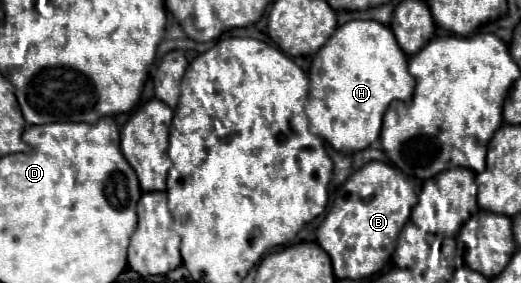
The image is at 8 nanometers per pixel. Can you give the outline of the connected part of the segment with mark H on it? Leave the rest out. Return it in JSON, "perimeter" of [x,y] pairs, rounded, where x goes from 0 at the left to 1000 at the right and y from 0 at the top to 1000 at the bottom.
{"perimeter":[[[674,71],[655,92],[608,184],[593,283],[593,459],[658,544],[697,530],[720,502],[743,375],[754,353],[781,360],[797,311],[797,276],[781,254],[781,198],[766,177],[758,120],[747,92],[716,71]]]}

